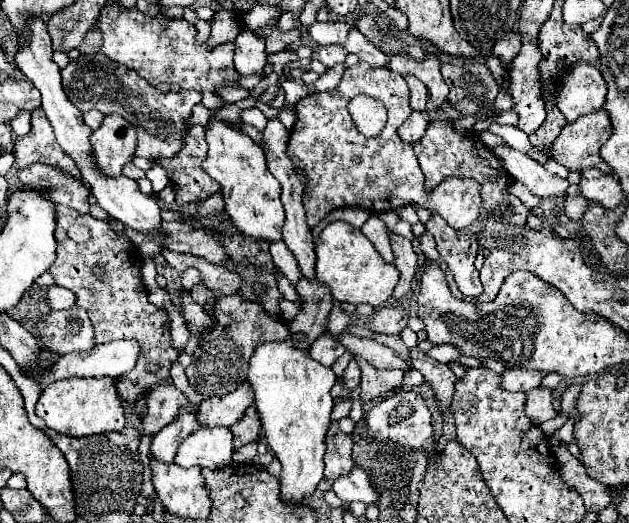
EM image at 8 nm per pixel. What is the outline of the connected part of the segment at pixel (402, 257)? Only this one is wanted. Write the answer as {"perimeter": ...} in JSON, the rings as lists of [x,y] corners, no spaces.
{"perimeter":[[[389,232],[389,240],[391,240],[391,248],[395,252],[395,266],[401,272],[401,278],[399,278],[395,292],[393,292],[393,298],[401,298],[409,292],[411,280],[417,272],[417,254],[413,252],[411,240],[407,240],[399,234],[393,234],[393,232]]]}

